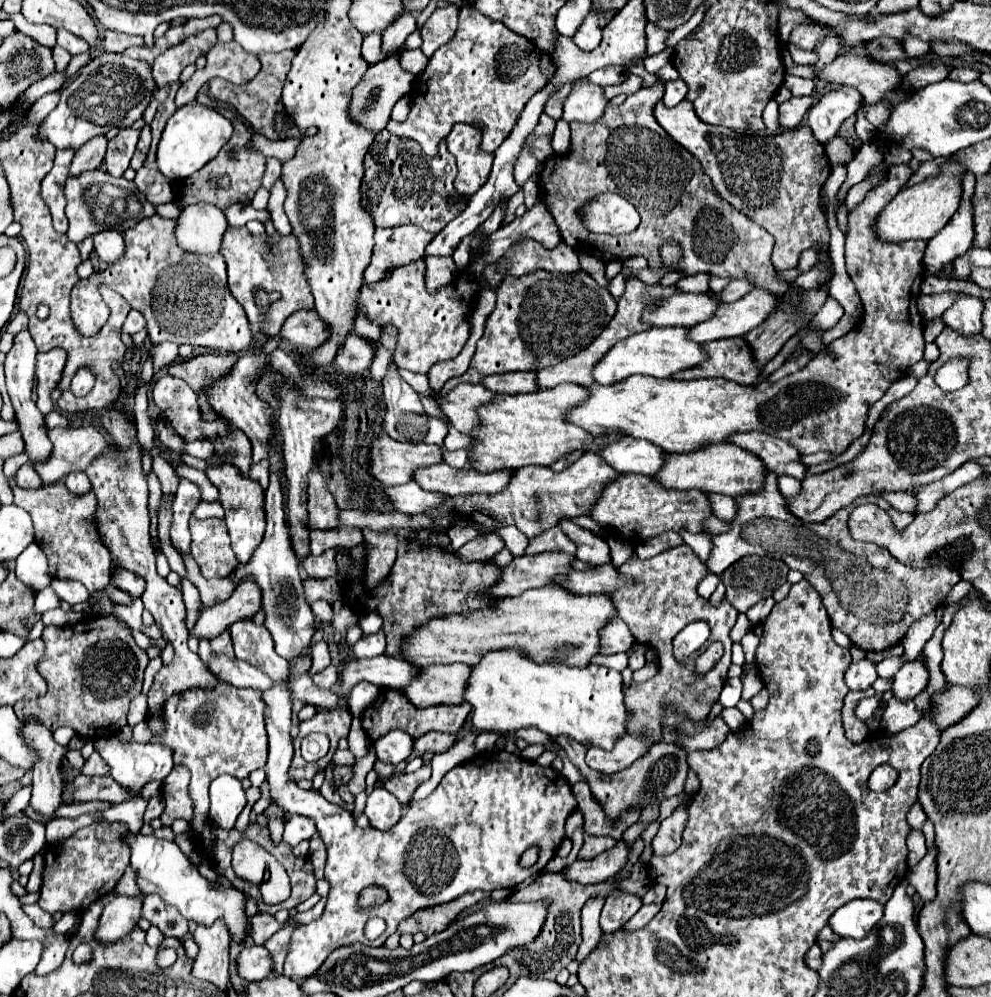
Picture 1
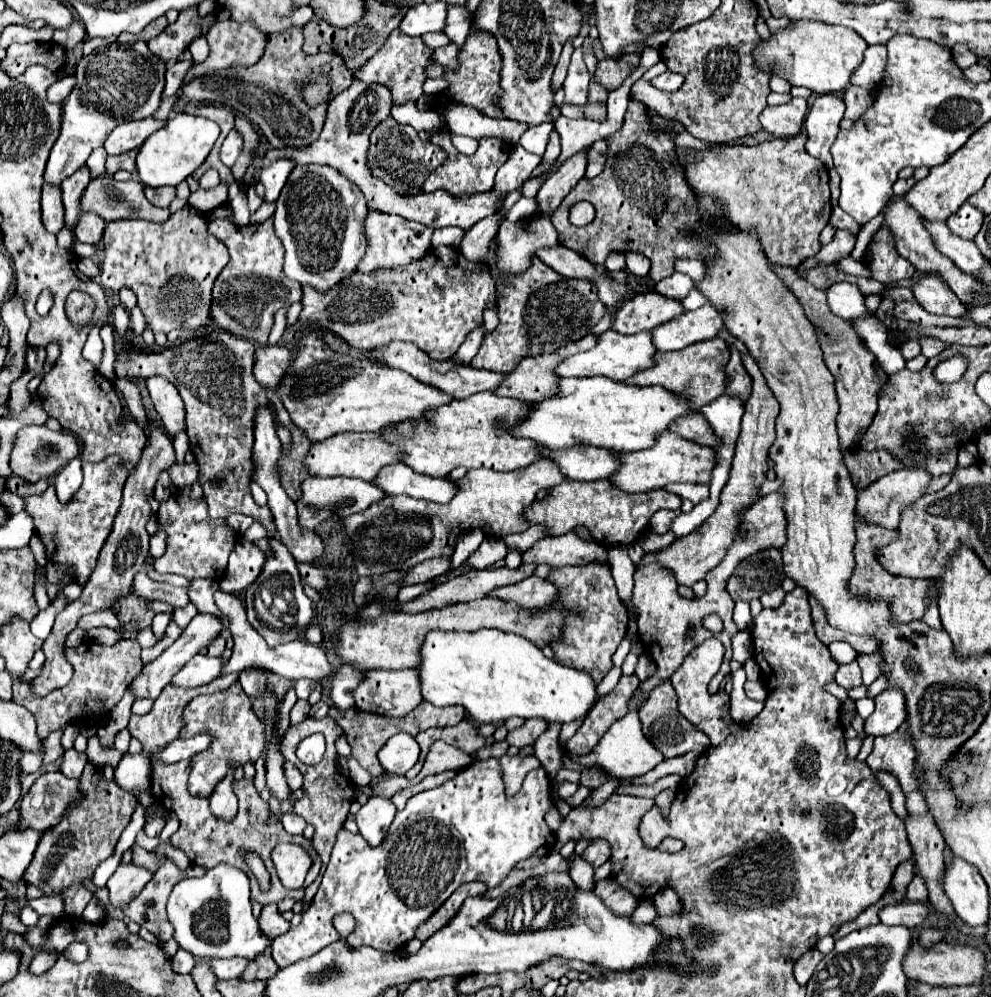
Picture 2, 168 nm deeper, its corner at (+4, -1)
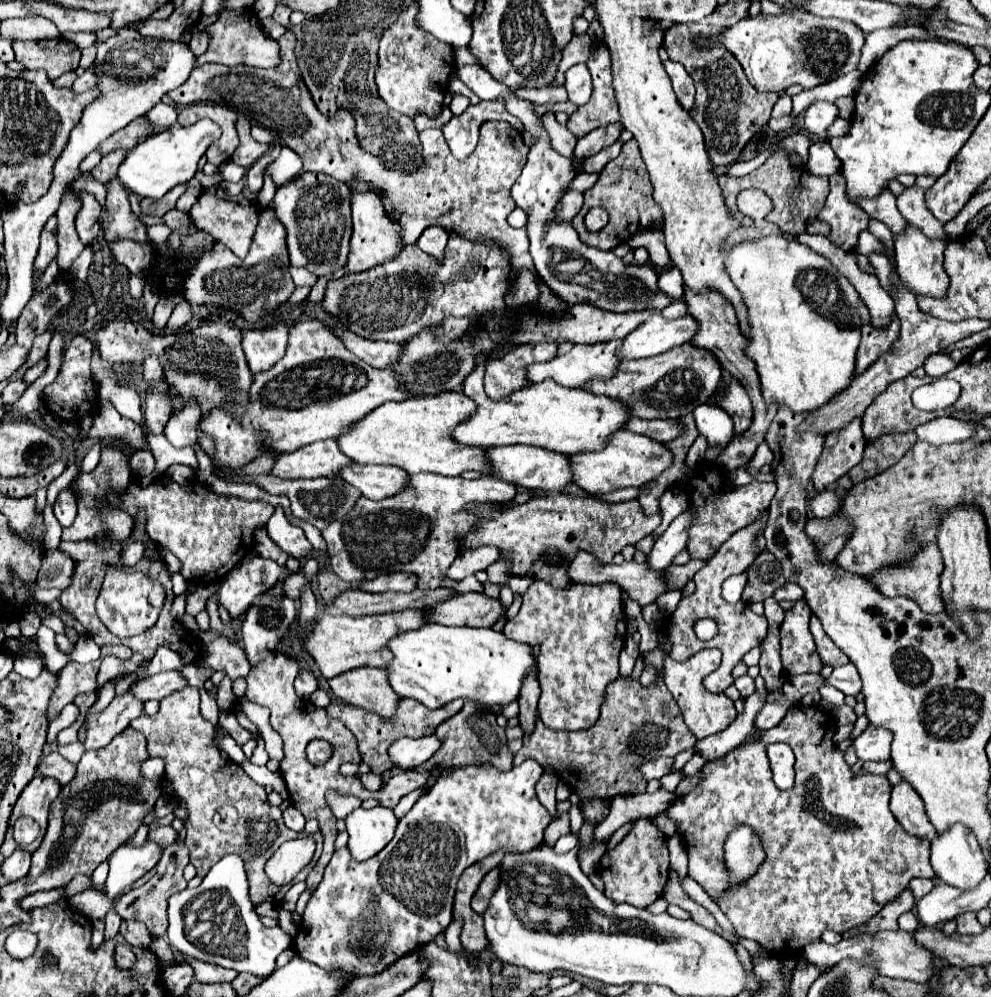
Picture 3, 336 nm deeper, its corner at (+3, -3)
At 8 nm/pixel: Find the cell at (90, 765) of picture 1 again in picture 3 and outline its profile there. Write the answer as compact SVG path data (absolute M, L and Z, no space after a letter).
M50 752L48 756L40 758L40 766L38 772L42 776L50 776L56 778L62 786L68 784L74 776L76 776L76 764L70 764L68 760L64 760L58 752Z

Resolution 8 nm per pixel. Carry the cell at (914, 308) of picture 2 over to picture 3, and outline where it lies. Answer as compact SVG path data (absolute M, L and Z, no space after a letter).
M870 218L868 230L870 230L876 238L884 240L884 244L886 244L886 248L888 248L888 250L892 250L892 246L894 246L894 242L892 242L892 232L888 230L888 226L884 226L884 222L876 222L874 218Z

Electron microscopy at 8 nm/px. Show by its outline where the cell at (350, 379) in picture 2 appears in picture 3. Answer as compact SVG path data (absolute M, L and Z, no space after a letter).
M300 320L290 328L288 350L272 370L260 372L252 376L250 400L242 414L242 418L230 416L224 408L212 408L202 420L200 430L214 440L214 466L242 470L248 462L256 460L260 454L286 454L294 452L300 446L306 446L316 440L336 438L348 430L348 426L356 424L368 412L378 408L388 400L404 400L410 398L396 384L396 378L390 370L378 370L364 362L352 364L352 352L344 348L344 344L318 320Z

